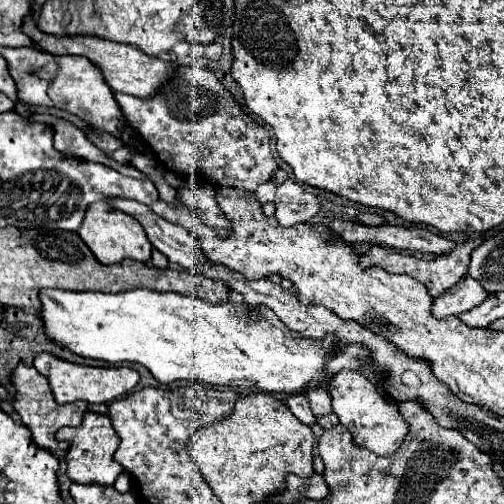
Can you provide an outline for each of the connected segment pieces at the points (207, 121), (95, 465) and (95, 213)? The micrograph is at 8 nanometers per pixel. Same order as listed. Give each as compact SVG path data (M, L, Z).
M179 65L179 69L163 83L163 87L153 97L139 99L133 95L115 93L115 101L123 111L123 117L131 125L131 129L141 137L143 143L151 147L155 157L169 171L175 173L189 171L223 187L255 191L257 185L267 183L271 179L271 173L277 169L277 163L271 155L267 129L244 113L235 103L233 95L215 77L215 73L205 67Z
M85 413L83 423L79 427L63 427L57 433L59 439L69 441L69 451L67 451L67 475L75 483L83 485L113 485L119 473L123 471L119 463L113 461L113 453L119 447L119 435L115 433L109 415L99 415L99 413Z
M95 201L85 215L83 225L79 227L79 237L89 245L89 249L93 251L95 259L103 265L113 265L119 263L123 259L135 259L141 263L149 263L151 261L151 243L141 227L141 223L137 219L133 219L131 215L111 207L107 201Z

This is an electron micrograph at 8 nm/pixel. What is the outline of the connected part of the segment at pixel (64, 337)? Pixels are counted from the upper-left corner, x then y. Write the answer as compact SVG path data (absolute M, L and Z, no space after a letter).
M43 289L41 297L41 321L49 341L59 347L87 359L107 361L107 363L139 363L151 371L159 383L173 383L186 380L239 389L259 389L265 393L299 393L311 383L317 387L325 385L325 363L337 353L335 337L325 337L323 341L311 341L299 337L295 331L287 329L283 321L265 307L233 305L233 303L207 303L197 297L187 297L181 293L159 293L147 289L121 291L115 295L99 291L61 291Z

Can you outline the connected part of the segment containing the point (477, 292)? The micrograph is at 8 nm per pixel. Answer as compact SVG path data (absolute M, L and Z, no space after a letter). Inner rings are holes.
M465 275L447 293L433 299L431 315L443 319L443 317L449 317L449 315L465 313L465 311L473 309L475 305L479 305L485 297L487 297L487 293L481 287L481 283L475 281L473 277Z

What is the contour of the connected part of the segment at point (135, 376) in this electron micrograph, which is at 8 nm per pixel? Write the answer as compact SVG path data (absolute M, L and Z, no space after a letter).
M47 353L37 355L33 365L41 375L47 377L51 391L53 391L53 397L59 405L73 403L73 401L111 403L111 401L127 395L139 383L139 373L131 367L87 367L87 365L67 363L63 359L47 355Z

